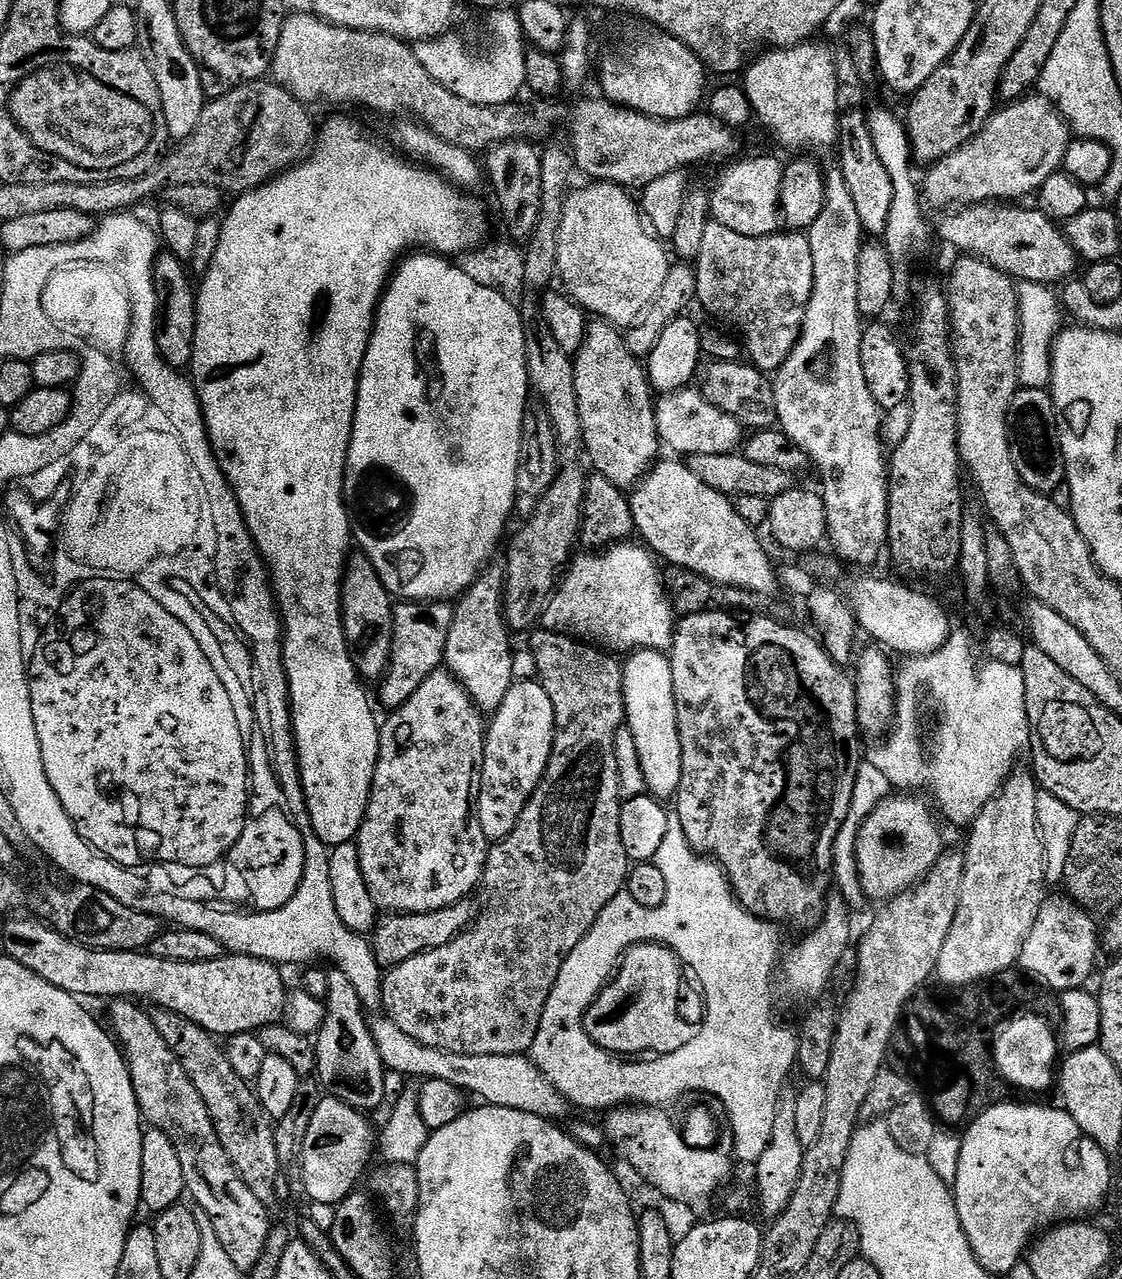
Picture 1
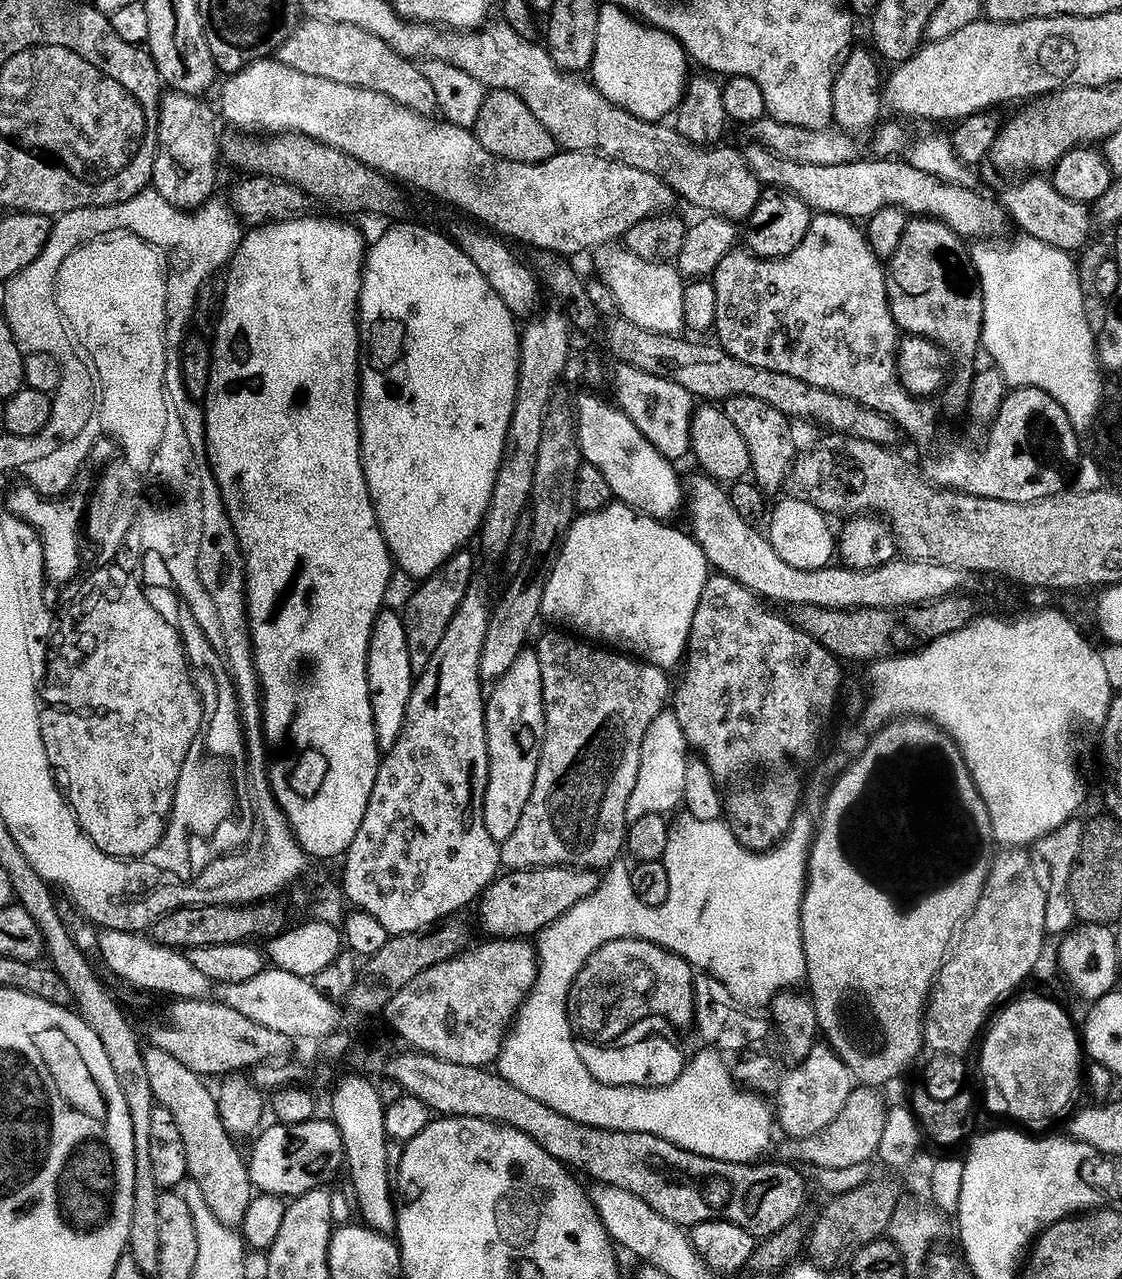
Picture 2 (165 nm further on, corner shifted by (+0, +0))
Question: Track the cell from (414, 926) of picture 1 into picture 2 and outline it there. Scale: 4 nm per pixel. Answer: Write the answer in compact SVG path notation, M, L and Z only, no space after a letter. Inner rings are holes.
M558 865L553 868L530 868L527 870L512 870L493 880L491 886L480 893L480 928L488 938L532 938L543 933L556 920L561 920L574 906L581 904L590 894L600 888L601 873L589 868Z

